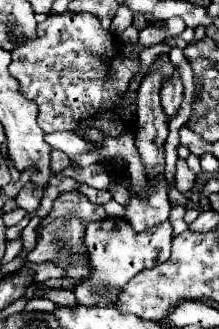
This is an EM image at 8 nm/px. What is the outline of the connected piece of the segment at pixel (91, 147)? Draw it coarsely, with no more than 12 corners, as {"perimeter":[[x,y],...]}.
{"perimeter":[[52,132],[46,140],[72,162],[80,154],[98,152],[96,144],[74,132]]}

